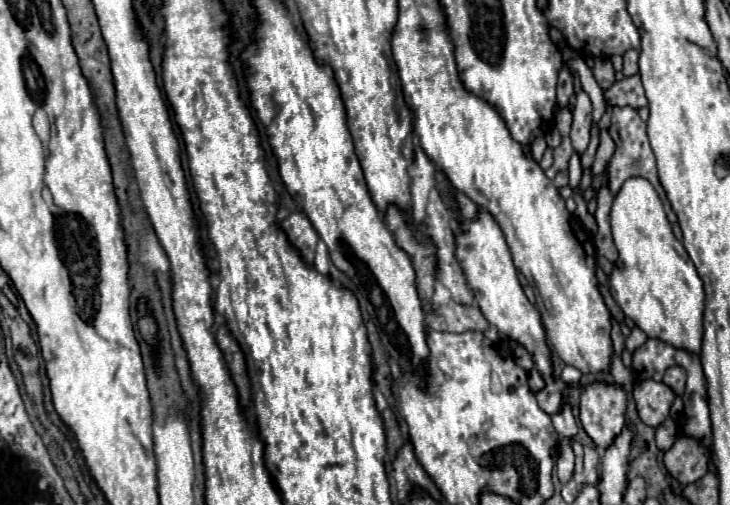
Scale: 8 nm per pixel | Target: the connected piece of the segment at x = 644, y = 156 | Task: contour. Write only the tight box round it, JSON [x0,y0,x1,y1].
[608,107,676,223]

